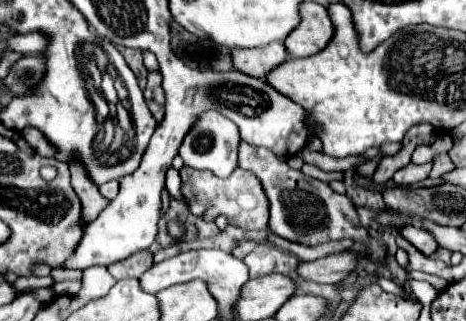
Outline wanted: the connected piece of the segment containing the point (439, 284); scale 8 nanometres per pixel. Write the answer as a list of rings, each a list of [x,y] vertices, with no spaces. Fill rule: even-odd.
[[[412,272],[412,276],[416,278],[416,280],[426,280],[426,282],[430,282],[438,292],[440,290],[444,290],[446,286],[448,286],[448,282],[444,278],[438,276],[430,276],[430,274],[422,274],[422,272]]]

